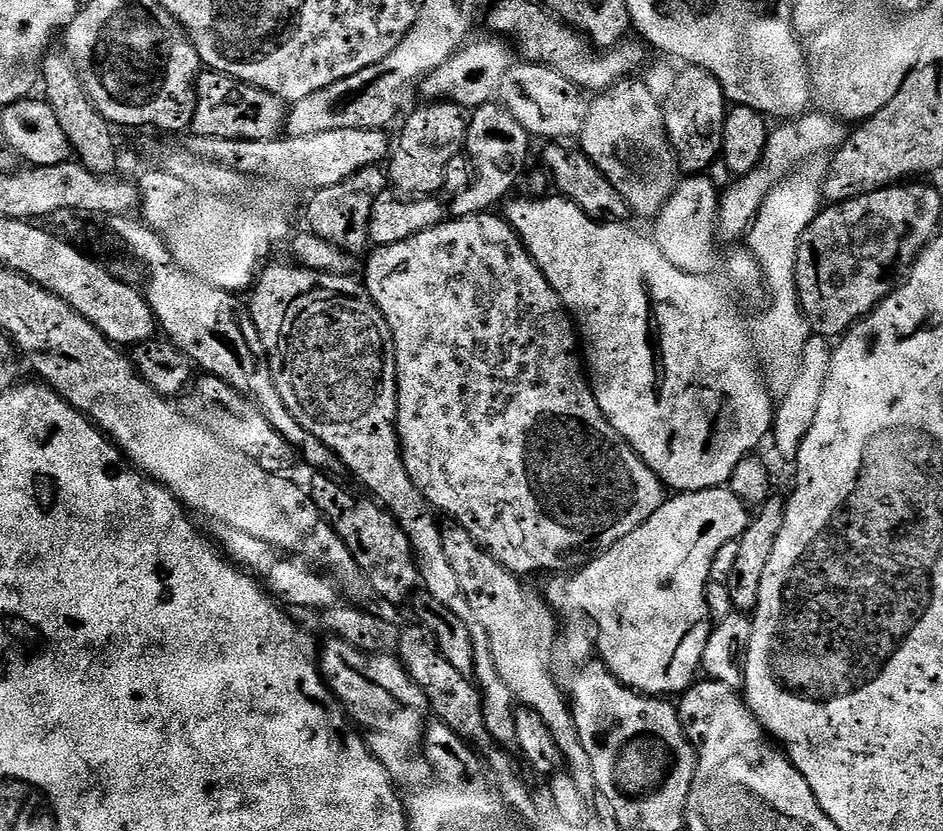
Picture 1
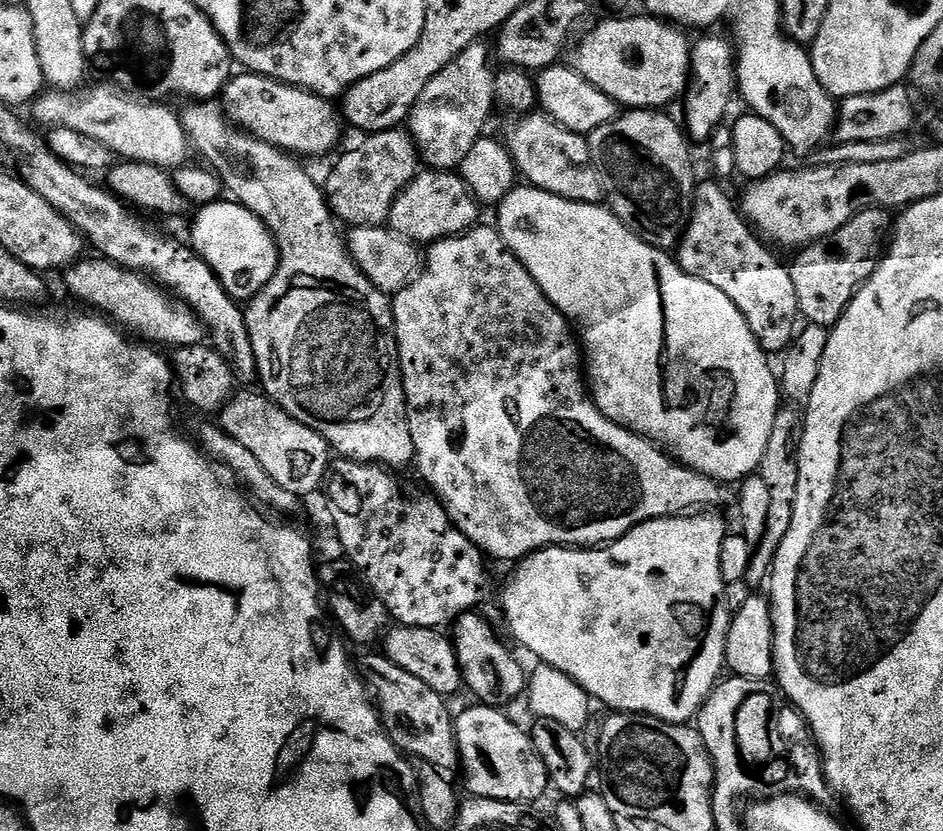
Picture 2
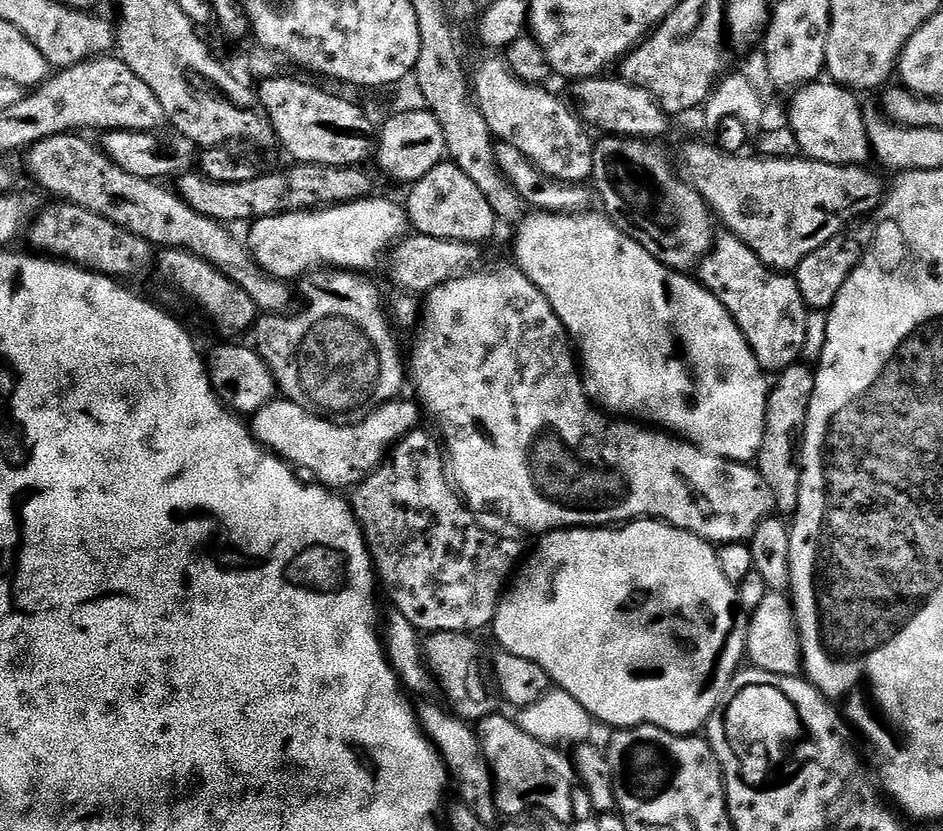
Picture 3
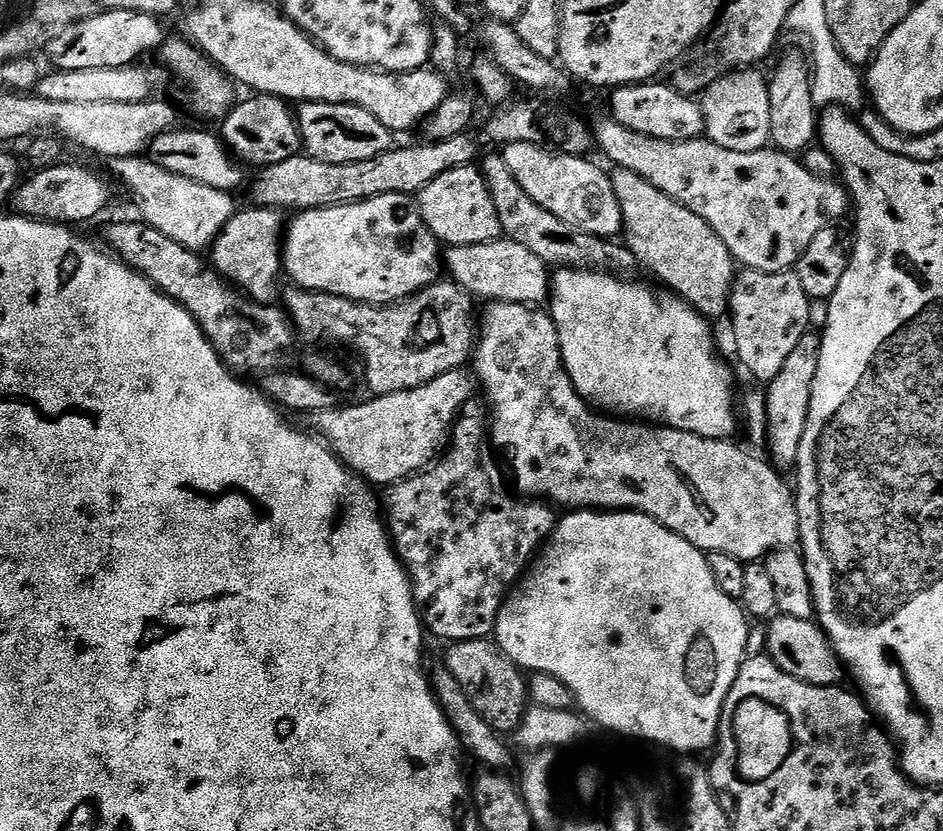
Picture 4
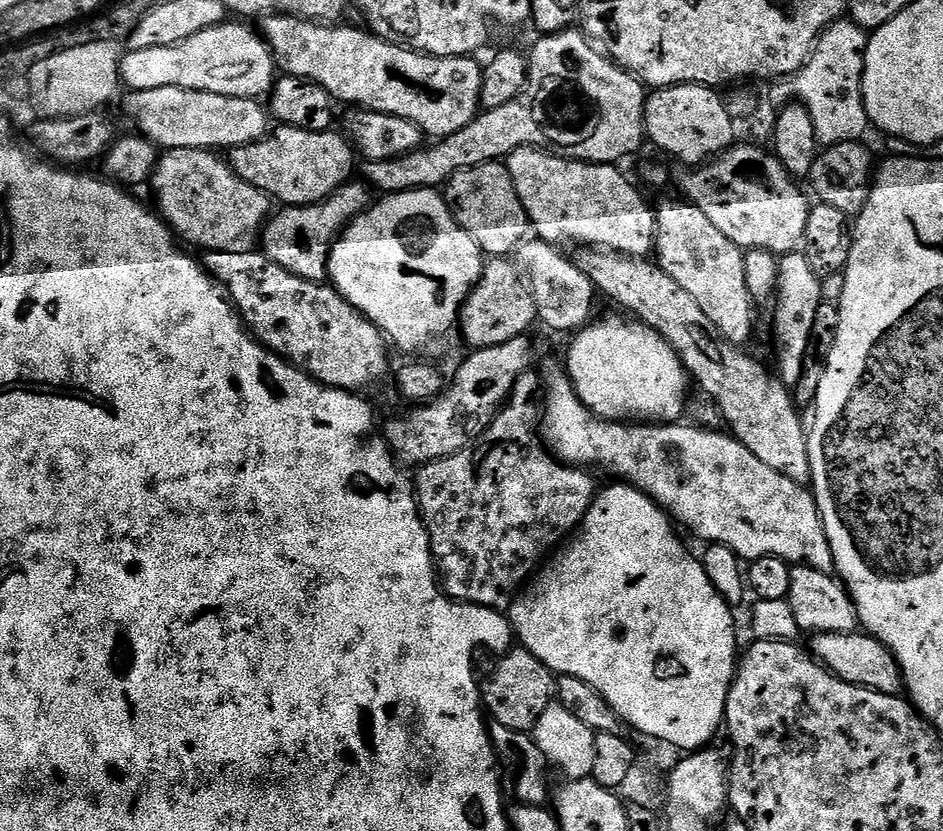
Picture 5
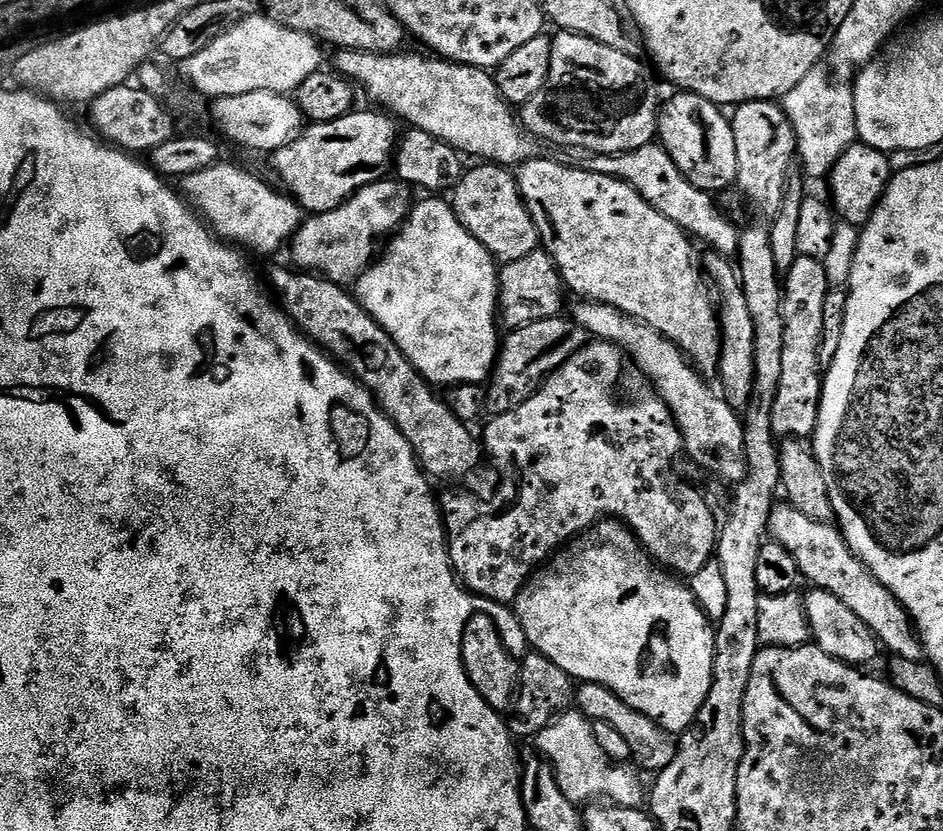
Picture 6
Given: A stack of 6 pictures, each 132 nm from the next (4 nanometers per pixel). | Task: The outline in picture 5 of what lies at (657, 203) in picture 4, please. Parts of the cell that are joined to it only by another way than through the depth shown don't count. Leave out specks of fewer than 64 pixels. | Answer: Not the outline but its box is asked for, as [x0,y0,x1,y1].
[654,202,754,346]

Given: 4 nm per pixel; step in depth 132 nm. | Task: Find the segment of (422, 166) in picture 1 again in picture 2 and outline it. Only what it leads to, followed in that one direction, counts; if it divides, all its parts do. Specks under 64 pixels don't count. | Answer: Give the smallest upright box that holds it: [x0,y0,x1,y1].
[406,42,497,172]

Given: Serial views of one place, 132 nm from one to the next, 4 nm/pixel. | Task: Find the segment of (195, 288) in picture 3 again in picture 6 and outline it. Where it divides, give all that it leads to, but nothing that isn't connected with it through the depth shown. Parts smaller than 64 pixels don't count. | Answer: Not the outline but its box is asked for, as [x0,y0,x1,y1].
[290,178,412,286]

